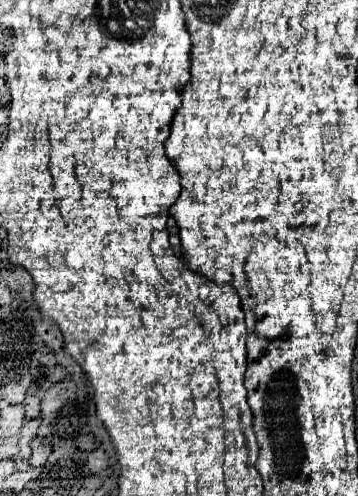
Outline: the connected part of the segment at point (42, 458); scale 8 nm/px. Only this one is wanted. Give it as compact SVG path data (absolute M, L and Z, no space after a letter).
M39 437L35 439L31 442L32 455L30 457L30 464L33 467L42 467L42 465L44 465L48 460L52 448L47 444L47 442L43 441L44 439Z

